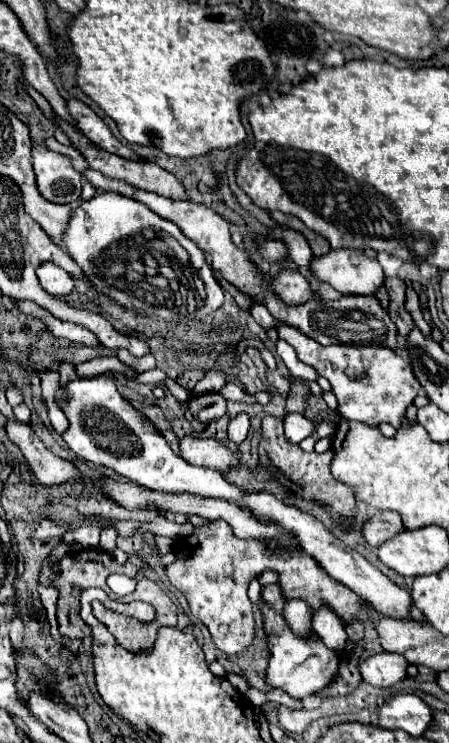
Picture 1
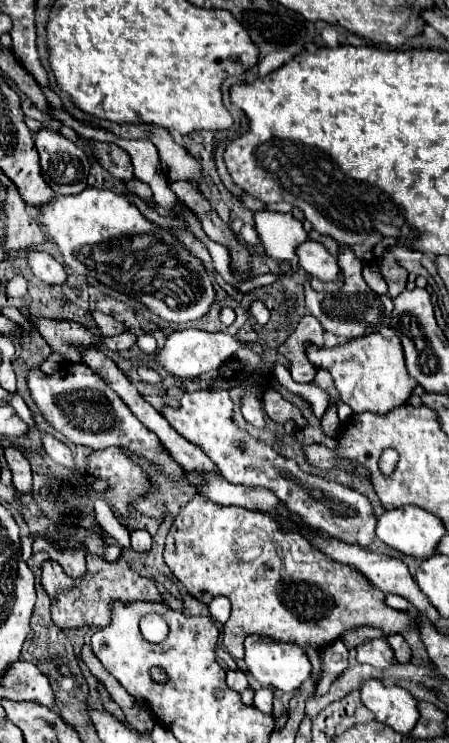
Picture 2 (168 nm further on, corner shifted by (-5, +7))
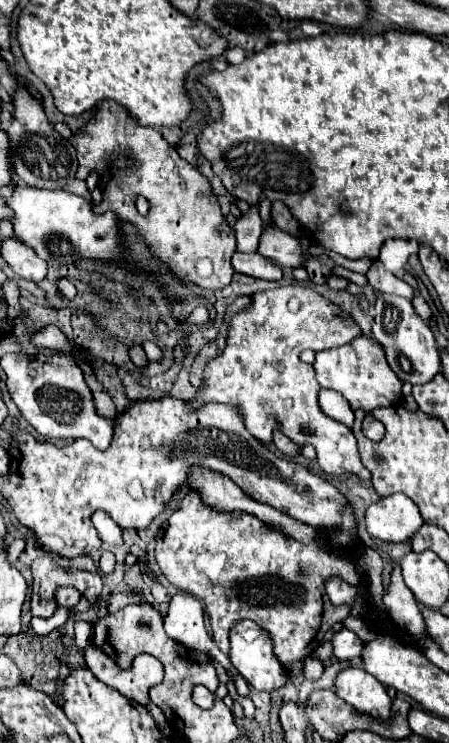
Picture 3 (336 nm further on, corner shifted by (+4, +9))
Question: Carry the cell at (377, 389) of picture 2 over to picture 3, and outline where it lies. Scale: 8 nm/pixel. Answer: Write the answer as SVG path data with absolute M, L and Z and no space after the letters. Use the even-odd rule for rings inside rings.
M361 335L347 345L317 351L313 369L315 369L317 383L325 389L339 391L353 409L363 409L365 413L369 413L377 407L397 405L402 399L403 382L397 379L397 375L385 363L383 349L379 343L373 341L373 337Z

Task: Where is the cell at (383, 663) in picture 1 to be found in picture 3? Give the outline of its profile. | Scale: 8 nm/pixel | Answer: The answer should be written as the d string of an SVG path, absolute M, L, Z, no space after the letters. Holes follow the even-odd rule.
M345 627L341 631L337 631L337 633L333 633L331 645L333 645L333 655L339 661L351 661L351 659L361 657L361 649L363 649L361 639L353 631L349 631Z

